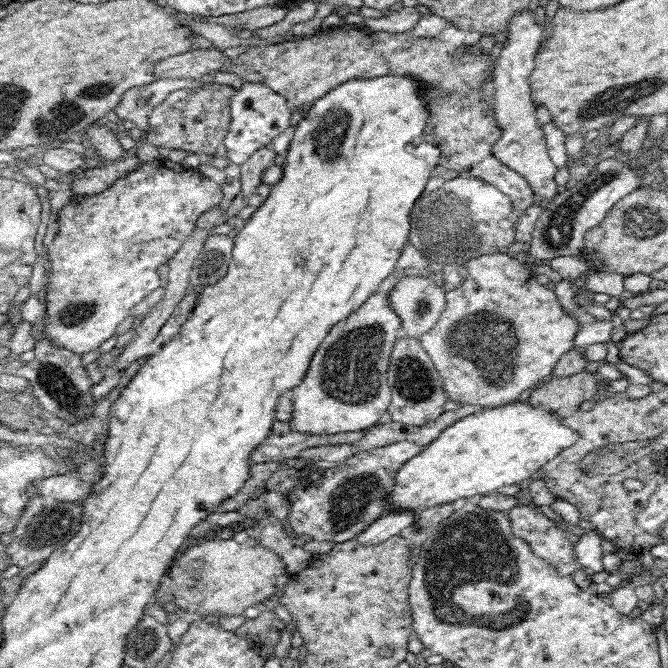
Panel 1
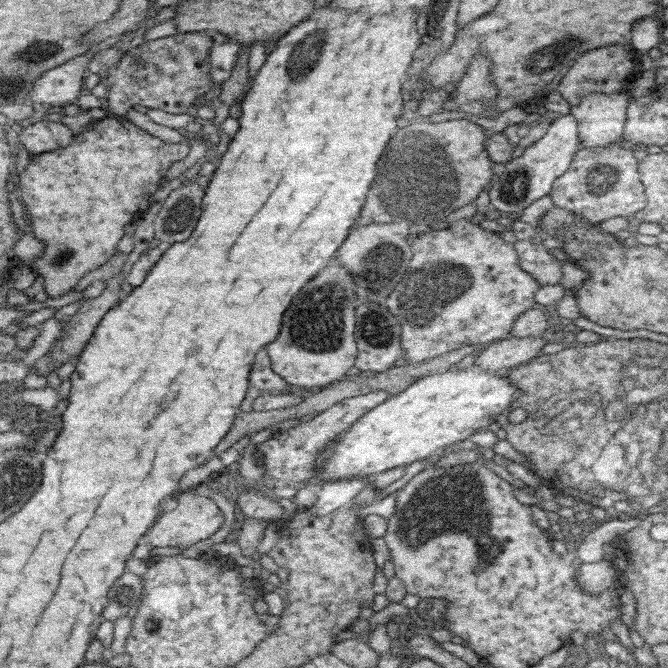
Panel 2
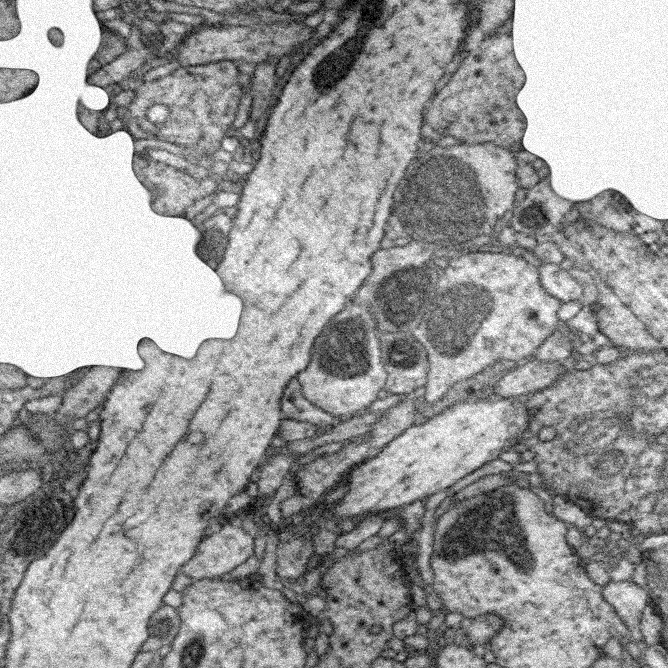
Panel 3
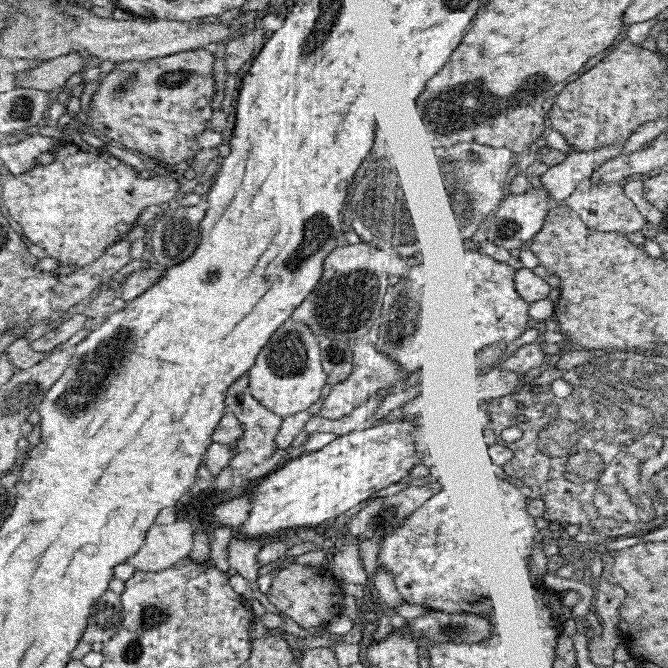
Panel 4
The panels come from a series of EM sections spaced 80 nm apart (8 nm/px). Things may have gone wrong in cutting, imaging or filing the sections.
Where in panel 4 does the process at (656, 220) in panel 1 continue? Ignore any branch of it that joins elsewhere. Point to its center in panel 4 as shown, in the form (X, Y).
(602, 207)

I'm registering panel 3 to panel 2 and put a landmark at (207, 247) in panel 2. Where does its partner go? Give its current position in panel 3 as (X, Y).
(235, 276)

